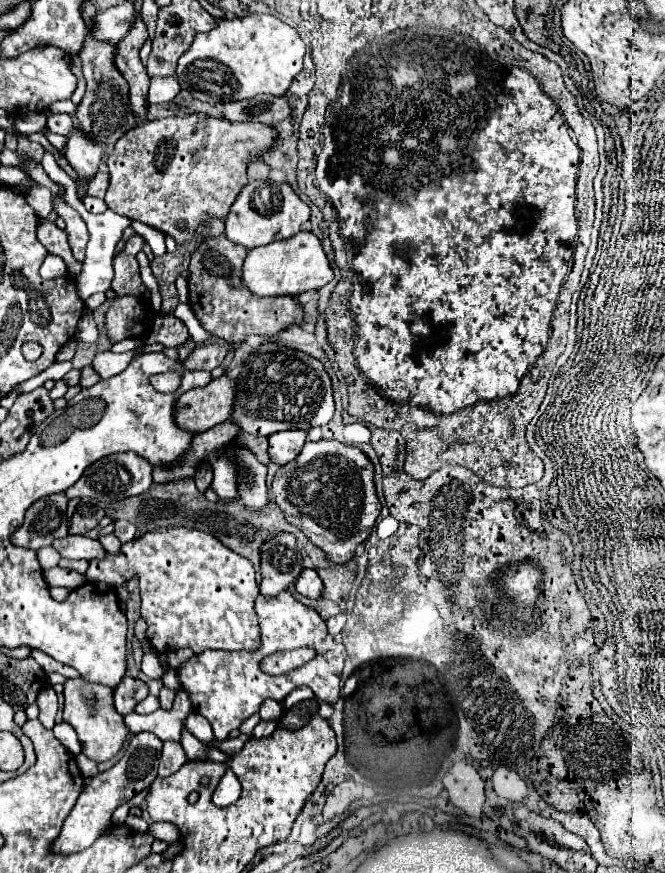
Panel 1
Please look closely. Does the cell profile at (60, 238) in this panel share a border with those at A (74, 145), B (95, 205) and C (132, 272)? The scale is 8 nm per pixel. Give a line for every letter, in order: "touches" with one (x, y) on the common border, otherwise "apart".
A: apart
B: apart
C: apart

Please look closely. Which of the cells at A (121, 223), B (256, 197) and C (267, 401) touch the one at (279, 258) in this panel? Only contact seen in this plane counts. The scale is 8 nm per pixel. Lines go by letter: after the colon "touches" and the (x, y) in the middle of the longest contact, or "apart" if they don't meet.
A: apart
B: touches (275, 241)
C: apart

